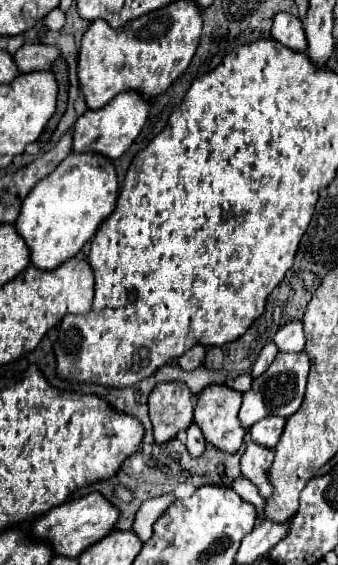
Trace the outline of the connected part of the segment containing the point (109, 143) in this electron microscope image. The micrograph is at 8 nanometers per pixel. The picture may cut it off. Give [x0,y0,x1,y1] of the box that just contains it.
[73,91,151,159]

